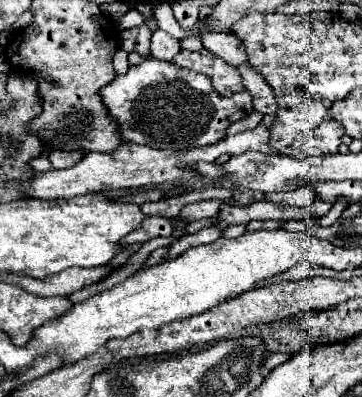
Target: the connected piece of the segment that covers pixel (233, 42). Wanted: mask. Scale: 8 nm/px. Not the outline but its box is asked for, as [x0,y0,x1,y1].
[202,32,248,67]

